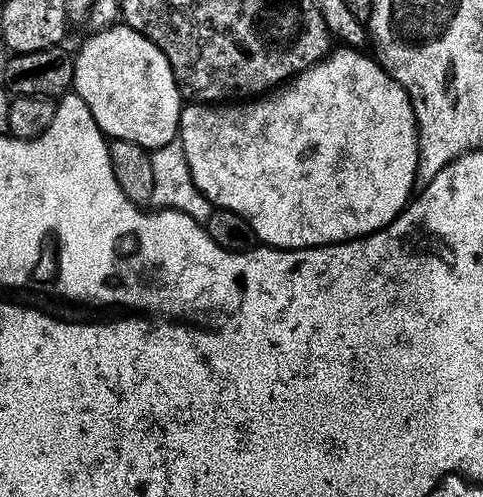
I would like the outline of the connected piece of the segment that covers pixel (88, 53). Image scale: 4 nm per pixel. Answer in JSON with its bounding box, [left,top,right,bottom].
[73,26,183,152]

